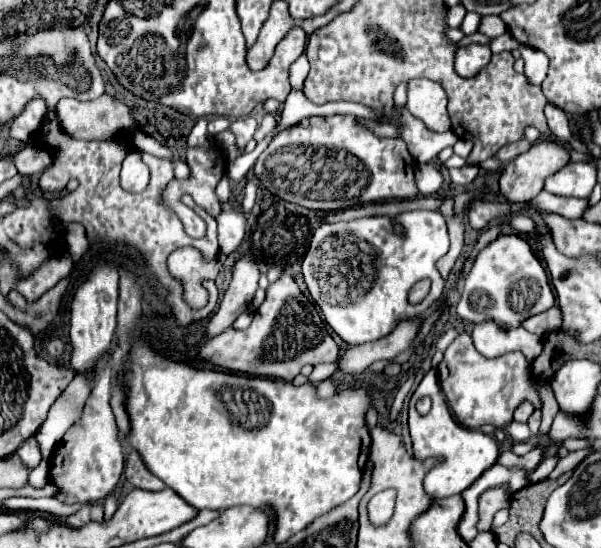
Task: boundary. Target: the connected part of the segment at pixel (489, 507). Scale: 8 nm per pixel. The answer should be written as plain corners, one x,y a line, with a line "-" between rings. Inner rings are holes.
497,486
497,488
489,488
487,492
483,492
481,498
479,498
479,522
477,522
477,530
479,532
489,532
495,512
505,508
505,506
509,506
509,496
505,494
505,488

